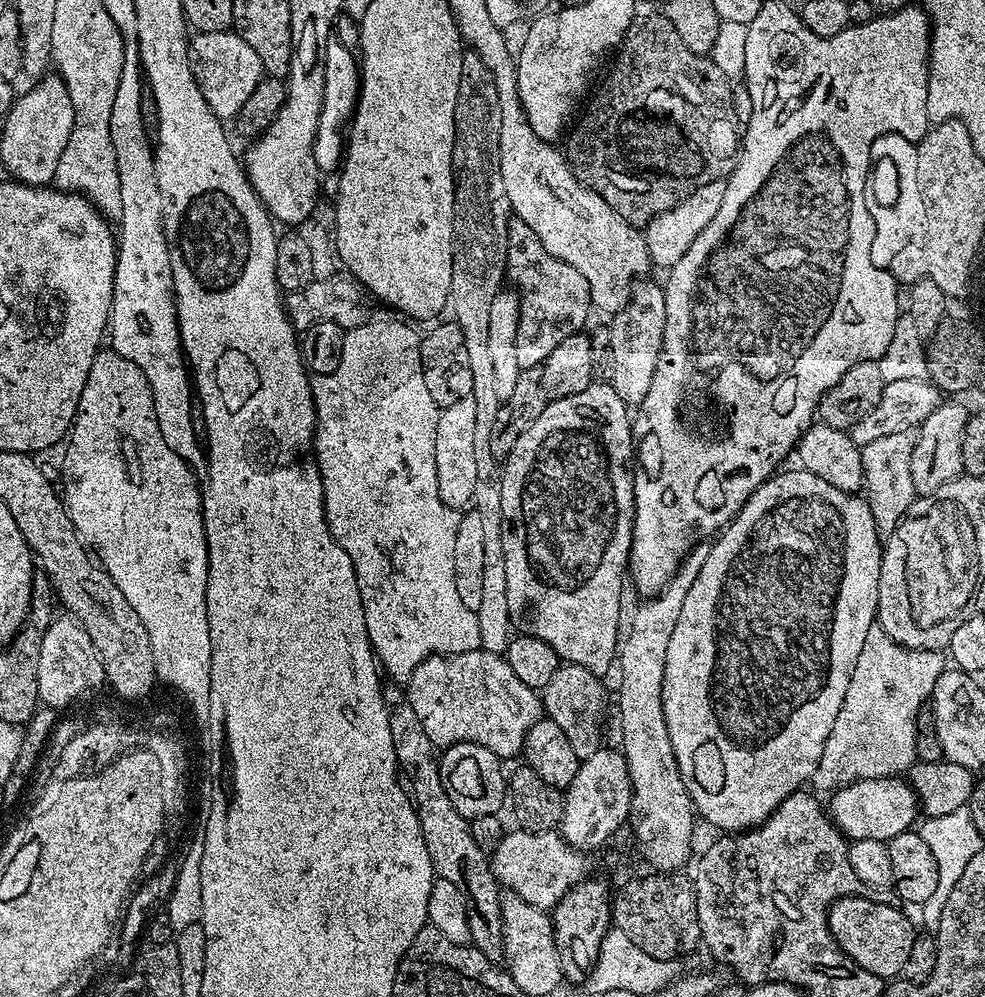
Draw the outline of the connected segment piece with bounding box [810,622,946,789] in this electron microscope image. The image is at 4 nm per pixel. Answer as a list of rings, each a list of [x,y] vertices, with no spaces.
[[[873,622],[866,642],[862,642],[862,654],[854,662],[854,674],[850,674],[850,686],[846,686],[846,698],[842,698],[842,710],[834,718],[834,730],[830,730],[826,746],[821,747],[820,767],[814,770],[811,787],[831,789],[853,780],[894,776],[903,773],[906,765],[917,763],[918,710],[929,703],[934,686],[945,671],[943,651],[903,648],[889,638],[879,623]]]

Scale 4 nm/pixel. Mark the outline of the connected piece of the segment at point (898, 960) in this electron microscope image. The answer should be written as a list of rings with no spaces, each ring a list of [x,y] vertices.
[[[842,896],[828,910],[828,929],[838,946],[853,962],[885,978],[896,978],[903,973],[906,958],[918,935],[918,929],[903,912],[903,907],[883,904],[880,898]]]

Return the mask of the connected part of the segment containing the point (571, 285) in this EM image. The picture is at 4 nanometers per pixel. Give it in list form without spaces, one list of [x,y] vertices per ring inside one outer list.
[[[517,218],[508,221],[508,267],[506,276],[512,280],[515,291],[520,298],[520,321],[518,322],[518,332],[516,334],[516,349],[518,350],[518,366],[521,370],[525,368],[539,368],[544,363],[544,359],[562,342],[562,338],[570,338],[576,332],[581,331],[588,320],[588,311],[593,311],[593,304],[590,296],[590,286],[586,279],[578,270],[559,261],[546,252],[545,246],[539,242],[534,231],[526,226],[525,222]]]

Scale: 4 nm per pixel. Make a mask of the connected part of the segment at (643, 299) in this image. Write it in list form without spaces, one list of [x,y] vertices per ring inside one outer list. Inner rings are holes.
[[[640,278],[631,286],[628,303],[618,312],[611,313],[608,324],[608,352],[612,355],[612,389],[629,406],[639,406],[650,390],[656,362],[662,350],[662,338],[666,324],[664,290],[659,283]]]

